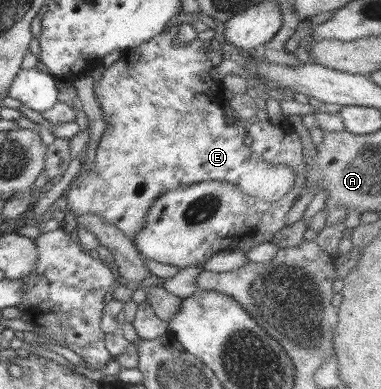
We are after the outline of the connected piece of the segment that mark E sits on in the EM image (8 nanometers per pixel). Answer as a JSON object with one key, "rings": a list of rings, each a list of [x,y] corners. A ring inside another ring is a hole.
{"rings":[[[168,24],[161,34],[122,51],[118,61],[105,68],[101,79],[94,83],[94,99],[107,121],[103,122],[106,126],[95,149],[93,165],[88,170],[81,167],[76,180],[72,179],[65,189],[70,216],[97,214],[106,224],[131,238],[142,226],[142,219],[153,200],[178,185],[187,187],[200,181],[226,181],[266,202],[279,199],[292,186],[294,175],[286,165],[270,165],[251,153],[246,124],[229,115],[220,83],[208,77],[212,65],[204,52],[205,44],[195,38],[182,45],[173,45],[177,26]]]}

